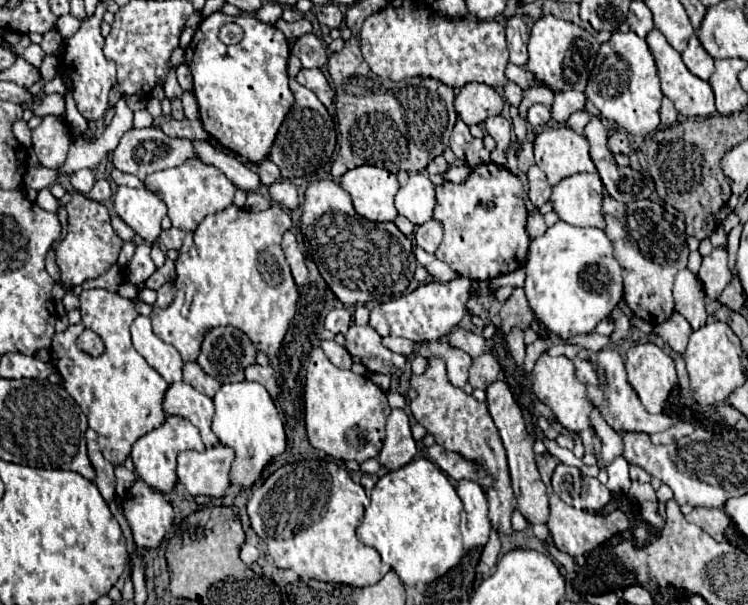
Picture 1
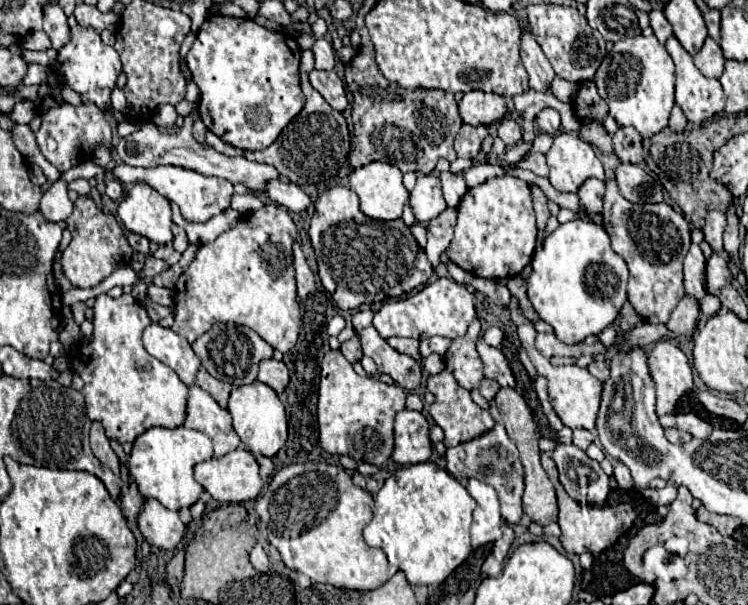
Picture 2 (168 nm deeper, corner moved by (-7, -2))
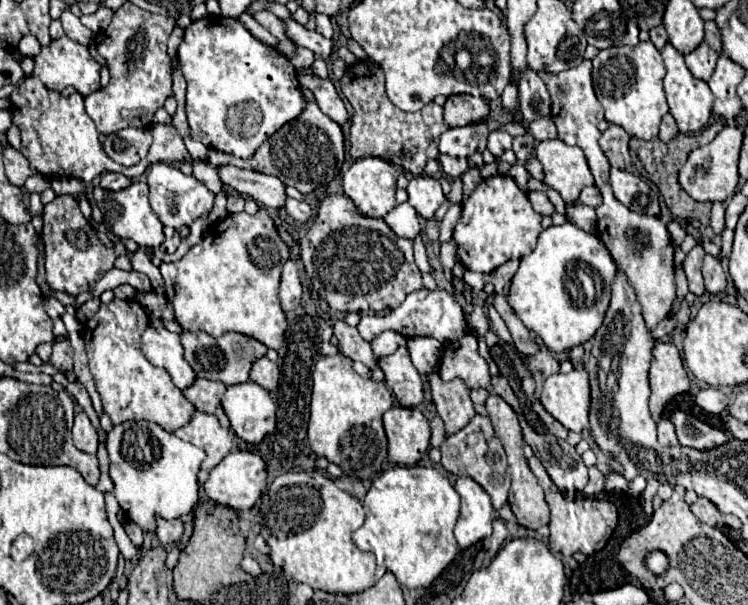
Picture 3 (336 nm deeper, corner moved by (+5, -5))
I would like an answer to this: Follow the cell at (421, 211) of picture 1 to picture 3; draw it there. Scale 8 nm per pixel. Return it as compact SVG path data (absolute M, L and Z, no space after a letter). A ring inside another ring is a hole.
M416 176L416 178L412 178L406 190L408 190L408 202L426 220L430 220L434 216L434 212L440 208L440 204L444 202L442 186L432 176Z

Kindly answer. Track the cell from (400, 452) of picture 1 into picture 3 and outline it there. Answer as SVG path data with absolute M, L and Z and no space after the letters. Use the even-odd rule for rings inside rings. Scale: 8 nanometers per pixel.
M392 406L384 412L388 460L400 466L416 464L430 448L430 422L418 408Z

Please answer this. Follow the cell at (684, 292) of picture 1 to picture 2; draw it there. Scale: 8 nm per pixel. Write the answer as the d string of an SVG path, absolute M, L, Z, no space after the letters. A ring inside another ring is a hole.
M692 245L686 259L684 259L684 291L688 297L696 297L698 305L702 303L704 295L708 293L704 289L704 277L706 277L706 259L698 245Z

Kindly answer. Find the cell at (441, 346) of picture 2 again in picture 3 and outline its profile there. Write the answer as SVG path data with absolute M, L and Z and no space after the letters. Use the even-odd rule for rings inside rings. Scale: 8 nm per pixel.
M400 346L392 356L380 358L380 368L386 374L386 386L394 390L400 406L416 408L424 400L424 384L410 362L410 352L406 346Z

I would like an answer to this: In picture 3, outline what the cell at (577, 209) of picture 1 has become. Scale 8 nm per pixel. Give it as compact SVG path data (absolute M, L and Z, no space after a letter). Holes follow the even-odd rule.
M588 186L588 188L584 188L582 190L582 194L580 194L580 204L586 204L586 206L600 206L600 200L602 200L602 196L600 196L600 190L596 188L596 186Z

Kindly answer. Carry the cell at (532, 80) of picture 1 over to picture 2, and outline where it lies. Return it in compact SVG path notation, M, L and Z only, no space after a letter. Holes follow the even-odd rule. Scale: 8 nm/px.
M554 77L552 79L552 85L550 85L550 93L564 101L564 103L572 103L574 97L576 97L576 91L578 91L578 85L574 81L564 81L560 77Z

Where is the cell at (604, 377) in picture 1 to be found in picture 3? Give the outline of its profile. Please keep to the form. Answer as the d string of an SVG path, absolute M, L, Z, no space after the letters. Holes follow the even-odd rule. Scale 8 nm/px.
M676 412L676 414L672 414L670 420L676 426L680 446L708 450L708 448L718 448L720 444L726 444L728 440L732 440L732 436L728 432L712 428L692 414Z

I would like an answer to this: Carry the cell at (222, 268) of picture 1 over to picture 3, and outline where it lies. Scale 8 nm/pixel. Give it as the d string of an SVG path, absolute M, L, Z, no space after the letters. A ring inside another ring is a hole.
M258 210L254 216L228 214L182 260L160 264L176 322L184 330L204 330L210 336L240 332L278 350L288 328L278 300L280 272L288 256L290 250L280 240L266 210Z

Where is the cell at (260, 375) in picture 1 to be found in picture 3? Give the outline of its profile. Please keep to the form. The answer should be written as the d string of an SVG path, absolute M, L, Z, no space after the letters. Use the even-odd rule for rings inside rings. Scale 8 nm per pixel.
M264 356L264 358L254 362L252 372L250 372L250 380L260 384L266 390L276 390L278 388L278 380L280 380L280 370L272 360L268 360Z

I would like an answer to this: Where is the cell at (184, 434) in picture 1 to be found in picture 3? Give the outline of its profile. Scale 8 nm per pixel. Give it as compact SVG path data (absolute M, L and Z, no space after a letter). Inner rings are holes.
M124 424L112 426L106 434L106 448L110 454L110 478L114 482L114 496L126 516L136 522L142 530L156 530L156 516L164 520L174 520L186 516L198 502L198 470L204 460L204 450L190 442L180 440L172 432L162 430L152 424L152 434L160 440L160 456L148 468L134 468L128 458L122 456L122 436L126 432Z

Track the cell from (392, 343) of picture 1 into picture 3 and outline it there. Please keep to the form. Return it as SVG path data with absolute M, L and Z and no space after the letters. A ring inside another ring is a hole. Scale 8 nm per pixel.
M386 330L382 332L380 336L376 336L372 342L372 350L378 358L384 358L388 354L394 354L398 346L404 346L406 344L406 338L400 336L398 332L392 332L392 330Z

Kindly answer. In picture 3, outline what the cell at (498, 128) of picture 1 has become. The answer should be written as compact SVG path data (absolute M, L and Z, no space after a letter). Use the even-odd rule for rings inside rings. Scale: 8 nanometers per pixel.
M494 130L490 132L490 138L488 138L488 150L500 158L504 150L510 150L512 148L512 136L508 132L502 132L502 130Z

